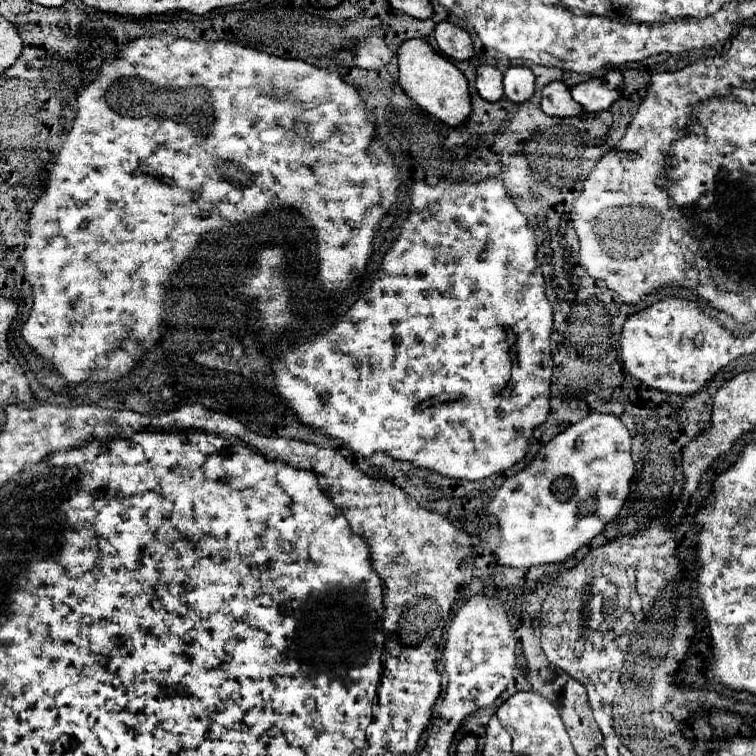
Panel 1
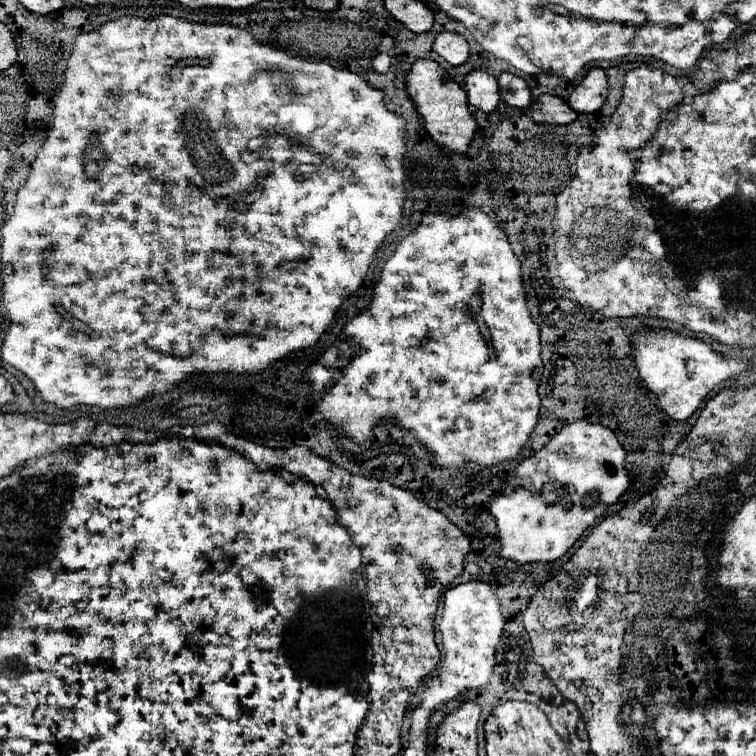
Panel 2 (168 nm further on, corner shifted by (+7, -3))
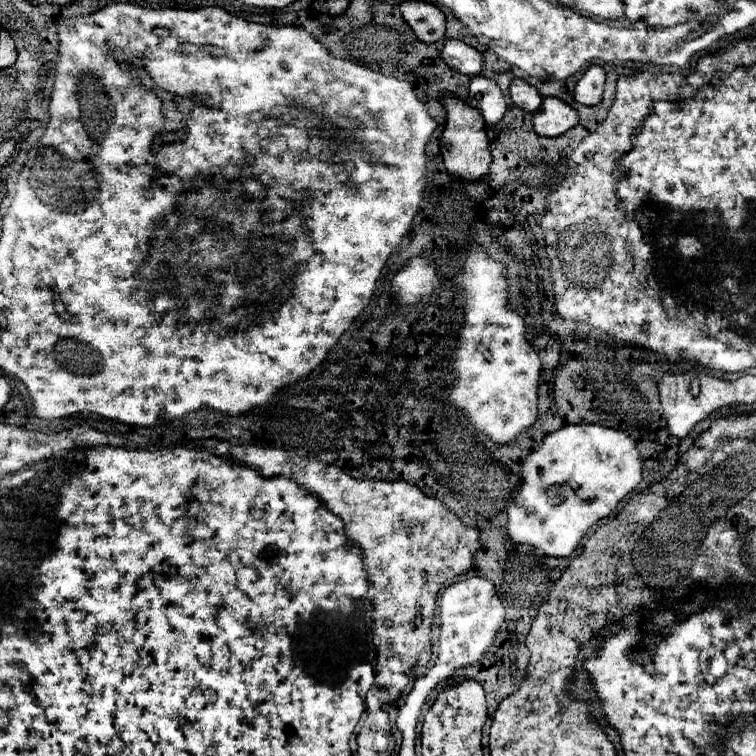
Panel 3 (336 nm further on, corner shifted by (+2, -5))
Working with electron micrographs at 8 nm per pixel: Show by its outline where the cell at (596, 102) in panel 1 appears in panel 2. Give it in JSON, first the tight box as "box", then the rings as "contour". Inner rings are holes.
{"box":[568,68,608,114],"contour":[[[592,68],[584,76],[584,80],[572,90],[568,104],[580,114],[592,114],[598,112],[608,96],[606,88],[606,74],[602,68]]]}

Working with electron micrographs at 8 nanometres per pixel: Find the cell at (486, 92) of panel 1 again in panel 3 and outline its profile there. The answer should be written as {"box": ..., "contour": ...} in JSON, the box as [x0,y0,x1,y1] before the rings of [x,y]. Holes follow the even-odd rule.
{"box":[467,76,505,124],"contour":[[[473,76],[467,102],[481,112],[487,124],[497,124],[505,114],[505,96],[493,78]]]}

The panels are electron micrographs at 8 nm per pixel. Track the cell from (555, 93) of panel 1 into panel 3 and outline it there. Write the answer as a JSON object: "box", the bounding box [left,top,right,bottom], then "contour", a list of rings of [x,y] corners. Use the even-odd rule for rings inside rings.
{"box":[533,98,579,136],"contour":[[[543,98],[541,108],[533,114],[533,126],[539,136],[559,136],[577,126],[579,114],[559,98]]]}

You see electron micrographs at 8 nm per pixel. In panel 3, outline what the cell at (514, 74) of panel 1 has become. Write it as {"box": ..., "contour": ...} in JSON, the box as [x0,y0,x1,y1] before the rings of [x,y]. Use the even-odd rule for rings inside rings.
{"box":[509,78,541,112],"contour":[[[515,78],[509,86],[509,94],[511,94],[511,100],[517,108],[525,110],[525,112],[535,112],[541,104],[541,94],[537,92],[537,88],[533,88],[529,82],[521,80],[521,78]]]}

